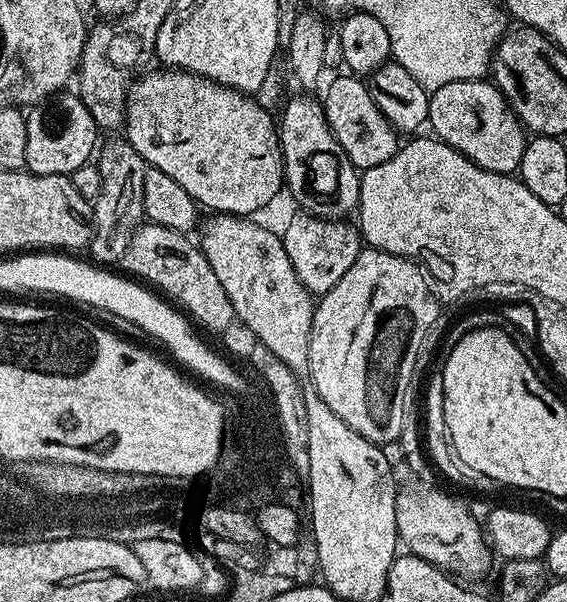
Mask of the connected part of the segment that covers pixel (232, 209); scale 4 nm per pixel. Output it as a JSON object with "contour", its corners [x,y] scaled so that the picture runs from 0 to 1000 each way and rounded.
{"contour":[[[309,115],[280,116],[263,116],[235,131],[220,168],[217,209],[226,214],[226,239],[254,262],[259,276],[286,281],[354,346],[369,344],[369,352],[392,357],[446,359],[487,321],[503,316],[494,226],[473,181],[443,156],[393,145],[354,125]]]}

